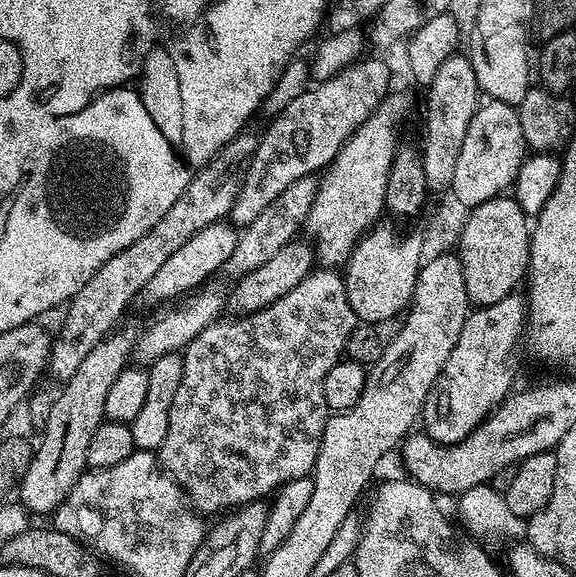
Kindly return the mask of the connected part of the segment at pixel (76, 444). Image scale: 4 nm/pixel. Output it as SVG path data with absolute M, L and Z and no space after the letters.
M118 327L105 336L103 342L99 342L99 346L95 346L95 350L91 350L91 354L87 354L87 358L83 358L79 370L75 370L75 374L71 374L71 378L64 381L62 388L65 389L57 392L55 402L51 406L51 414L43 423L45 433L42 434L41 441L36 441L31 466L27 466L27 474L23 474L19 485L20 503L24 504L30 513L52 514L56 512L59 505L67 498L67 494L71 494L75 482L79 482L79 478L87 471L87 450L90 449L91 438L105 420L107 390L111 390L115 378L119 378L123 369L130 367L131 357L134 355L134 348L137 345L138 329L125 327Z

